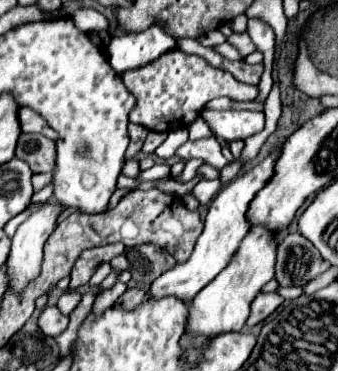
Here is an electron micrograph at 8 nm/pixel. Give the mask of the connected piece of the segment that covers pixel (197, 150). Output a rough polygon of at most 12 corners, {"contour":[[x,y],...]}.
{"contour":[[215,137],[183,143],[179,159],[205,159],[223,169],[229,161],[221,155]]}

